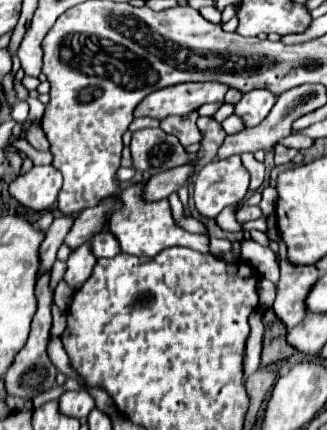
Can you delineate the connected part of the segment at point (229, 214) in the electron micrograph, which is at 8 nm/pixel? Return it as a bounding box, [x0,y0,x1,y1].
[217,205,243,233]

